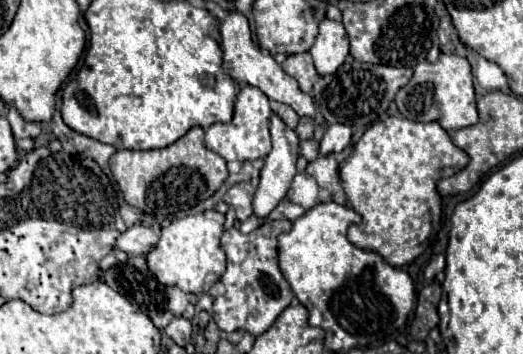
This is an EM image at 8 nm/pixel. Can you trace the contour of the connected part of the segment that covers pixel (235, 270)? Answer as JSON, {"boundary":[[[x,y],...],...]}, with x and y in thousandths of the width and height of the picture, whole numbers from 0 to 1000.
{"boundary":[[[541,616],[511,627],[480,661],[461,661],[453,644],[426,661],[423,689],[434,718],[434,763],[423,797],[430,802],[430,831],[407,853],[407,904],[426,938],[461,932],[495,949],[556,859],[560,819],[530,751],[530,667],[556,650],[556,638],[560,627]]]}

